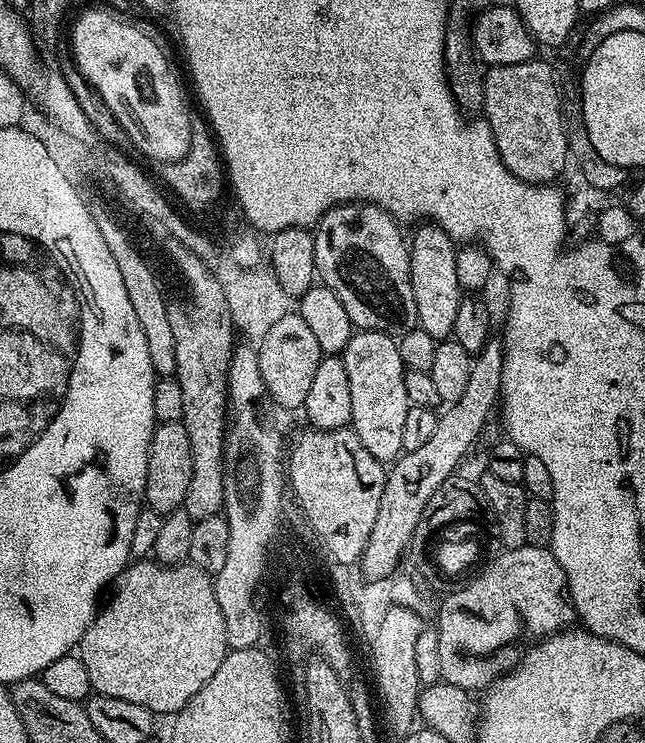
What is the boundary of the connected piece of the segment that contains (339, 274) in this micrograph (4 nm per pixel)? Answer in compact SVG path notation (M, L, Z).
M363 202L336 204L315 225L316 275L323 287L338 294L353 329L399 338L418 326L410 282L410 244L399 226L397 217L377 204Z

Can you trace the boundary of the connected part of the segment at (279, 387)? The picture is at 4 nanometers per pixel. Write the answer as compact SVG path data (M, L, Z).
M291 310L266 329L259 340L258 366L262 366L262 382L266 382L271 403L299 409L306 402L306 393L310 391L322 355L310 326L306 326L300 315Z

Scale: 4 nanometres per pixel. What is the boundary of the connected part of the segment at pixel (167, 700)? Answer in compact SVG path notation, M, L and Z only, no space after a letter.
M140 558L116 577L111 592L112 597L103 601L78 645L93 693L134 702L134 706L142 706L153 714L179 712L214 678L214 670L222 666L230 651L213 577L190 562L162 564L155 558Z

